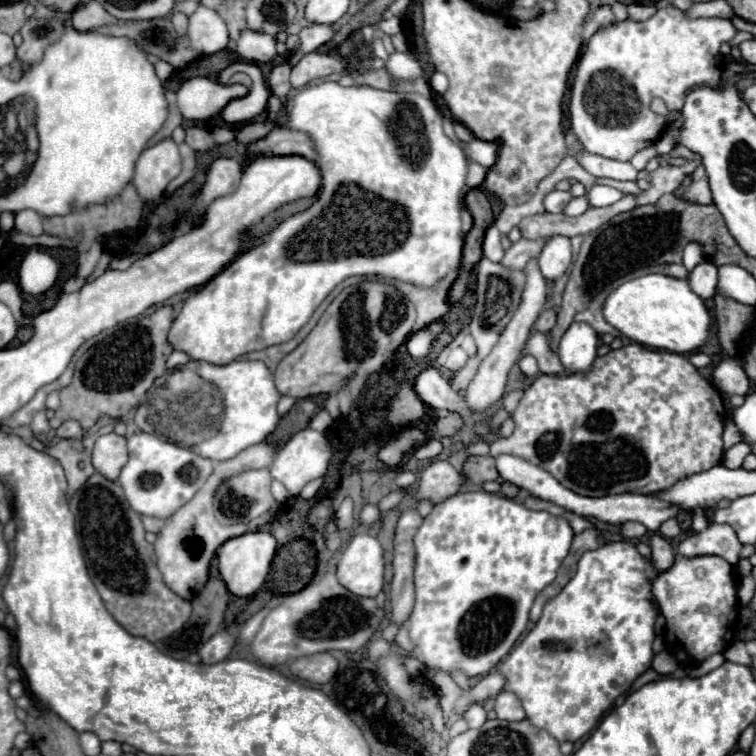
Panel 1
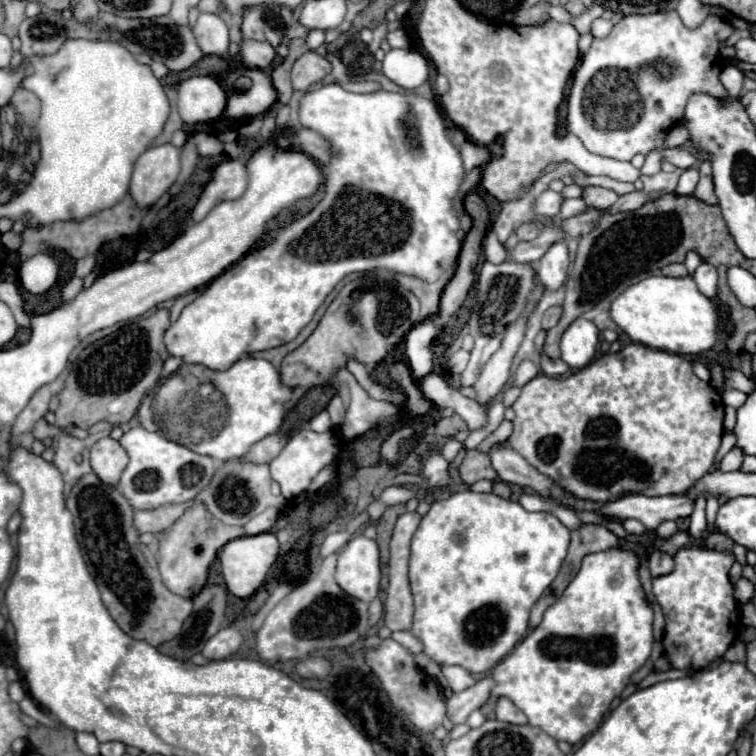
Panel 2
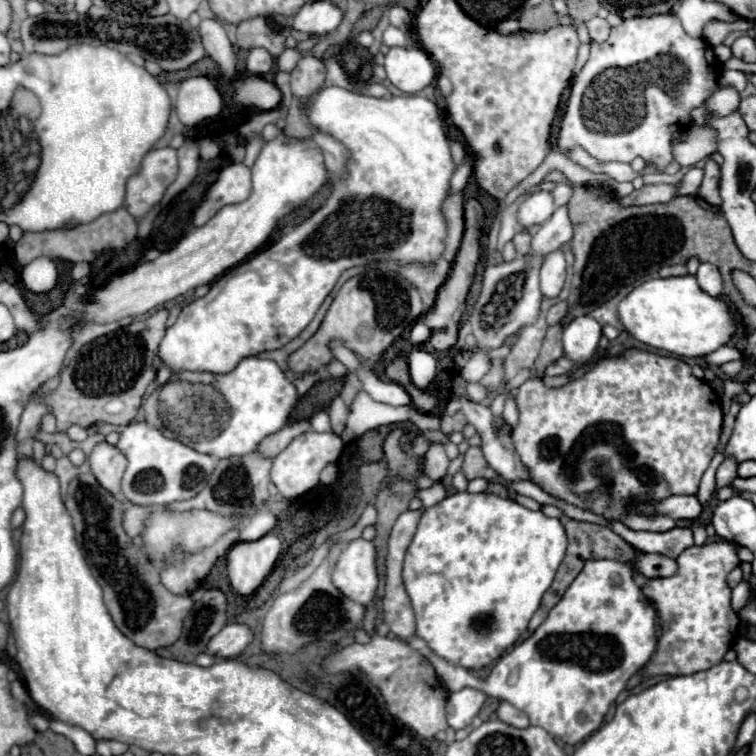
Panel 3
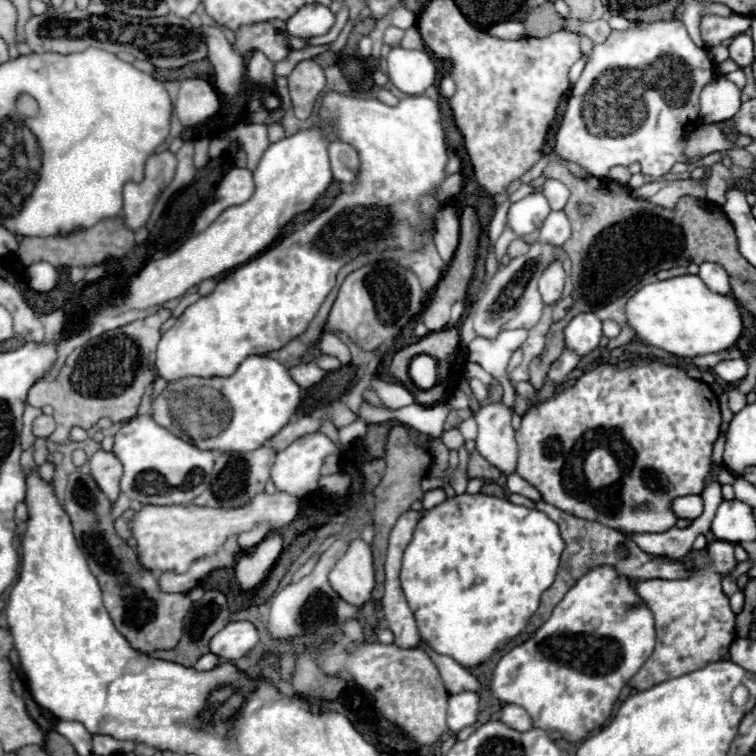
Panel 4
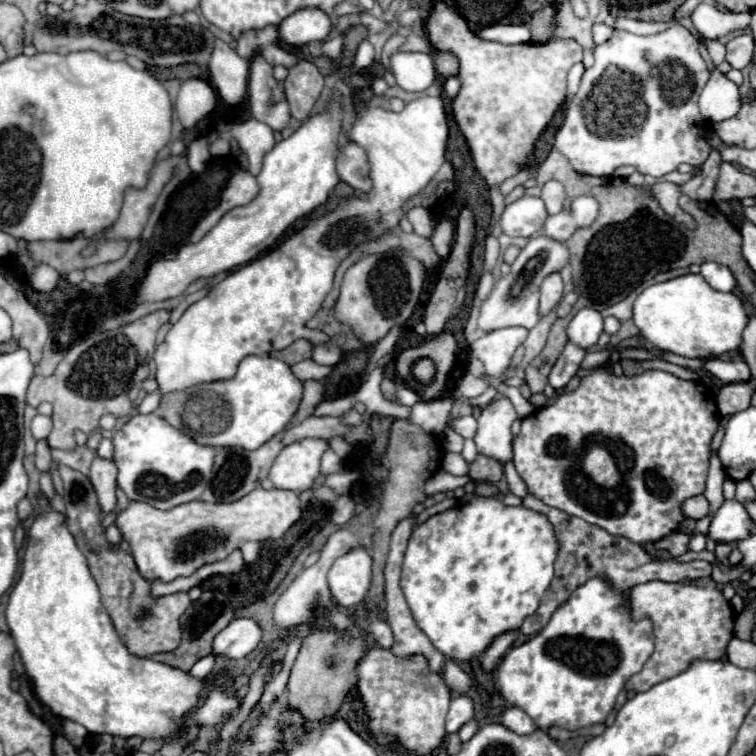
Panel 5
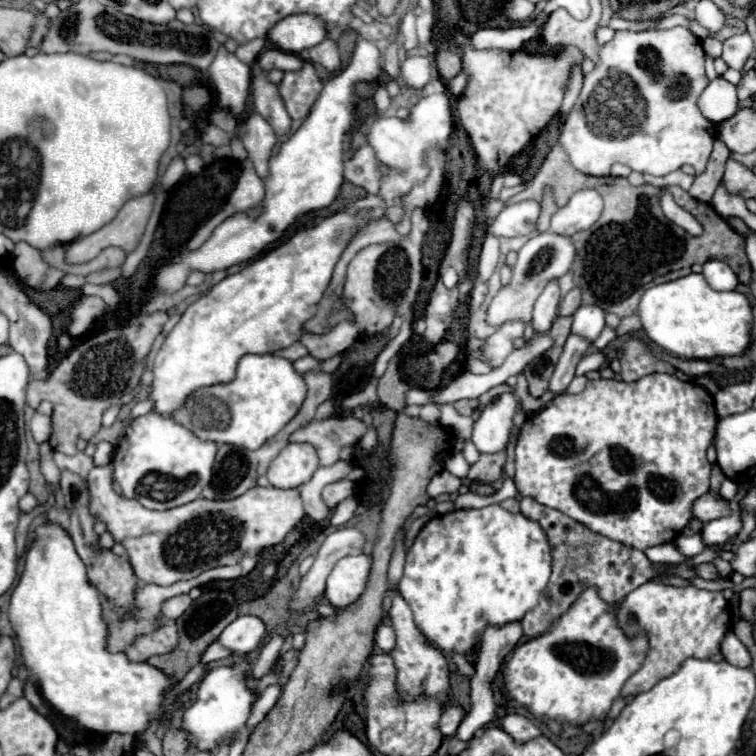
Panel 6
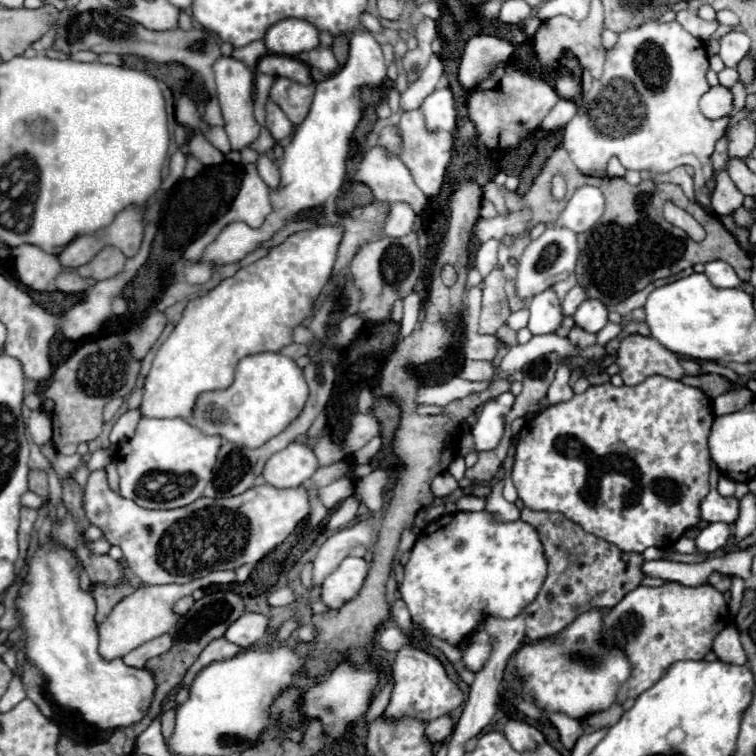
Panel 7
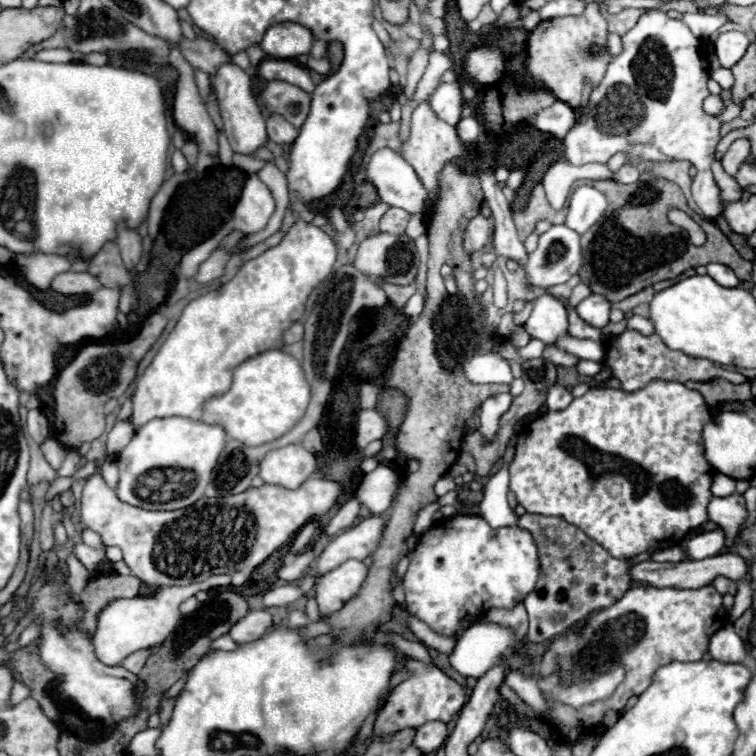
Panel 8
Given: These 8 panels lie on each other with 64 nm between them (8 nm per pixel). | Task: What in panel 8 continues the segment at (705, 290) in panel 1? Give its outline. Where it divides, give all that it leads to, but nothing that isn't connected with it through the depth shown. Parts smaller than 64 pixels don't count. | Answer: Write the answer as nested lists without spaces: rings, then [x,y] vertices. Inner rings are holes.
[[[708,264],[706,270],[708,270],[708,276],[714,282],[718,282],[720,286],[726,286],[726,288],[736,288],[738,286],[738,278],[736,278],[732,268],[728,268],[724,264]]]

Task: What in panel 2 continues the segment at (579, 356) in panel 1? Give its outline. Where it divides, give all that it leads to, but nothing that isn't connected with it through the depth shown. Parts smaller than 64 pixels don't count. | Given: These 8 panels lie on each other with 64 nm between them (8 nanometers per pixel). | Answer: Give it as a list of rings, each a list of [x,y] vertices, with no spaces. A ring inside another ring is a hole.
[[[584,318],[574,320],[560,342],[560,352],[562,352],[562,360],[570,366],[570,368],[584,368],[592,362],[594,354],[596,354],[596,344],[598,344],[598,328]]]

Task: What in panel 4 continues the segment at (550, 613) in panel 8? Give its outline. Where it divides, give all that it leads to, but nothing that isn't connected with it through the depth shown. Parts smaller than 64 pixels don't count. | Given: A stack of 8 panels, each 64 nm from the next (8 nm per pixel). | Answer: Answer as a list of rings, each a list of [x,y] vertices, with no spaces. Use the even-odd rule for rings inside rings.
[[[538,502],[536,508],[540,512],[544,512],[546,516],[550,516],[558,526],[560,526],[560,532],[562,532],[562,538],[566,542],[566,548],[562,552],[562,558],[560,558],[560,568],[558,568],[558,574],[556,574],[556,580],[554,584],[542,594],[542,600],[540,600],[540,608],[538,612],[532,616],[530,620],[530,626],[526,628],[528,634],[534,634],[538,630],[538,626],[542,622],[546,622],[550,618],[550,612],[554,610],[554,606],[562,600],[562,596],[576,584],[576,580],[580,576],[584,576],[590,568],[594,566],[600,566],[600,564],[612,564],[620,574],[628,576],[630,580],[650,580],[650,578],[664,578],[664,580],[676,580],[676,578],[684,578],[688,576],[688,570],[686,566],[680,562],[680,560],[670,560],[670,558],[664,558],[664,556],[652,556],[652,554],[646,554],[642,552],[628,536],[624,536],[622,532],[614,530],[614,528],[606,528],[604,524],[598,524],[598,522],[590,522],[590,520],[582,520],[582,518],[576,518],[568,512],[562,512],[560,508],[554,508],[552,504],[546,504],[546,502]]]

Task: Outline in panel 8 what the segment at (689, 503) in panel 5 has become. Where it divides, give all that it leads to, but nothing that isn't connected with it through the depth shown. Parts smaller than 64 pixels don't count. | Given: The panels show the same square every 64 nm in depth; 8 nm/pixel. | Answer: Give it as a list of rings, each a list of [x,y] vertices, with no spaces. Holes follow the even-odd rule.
[[[732,494],[726,498],[712,496],[706,512],[708,512],[708,518],[712,522],[716,522],[718,526],[724,528],[726,546],[732,546],[734,536],[740,532],[740,526],[744,524],[744,518],[746,518],[744,498],[740,494]]]

